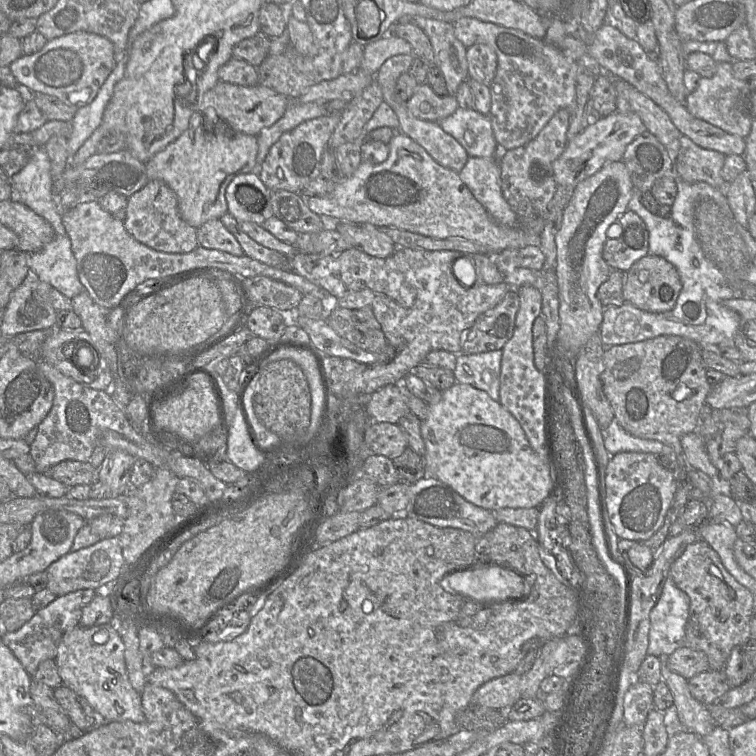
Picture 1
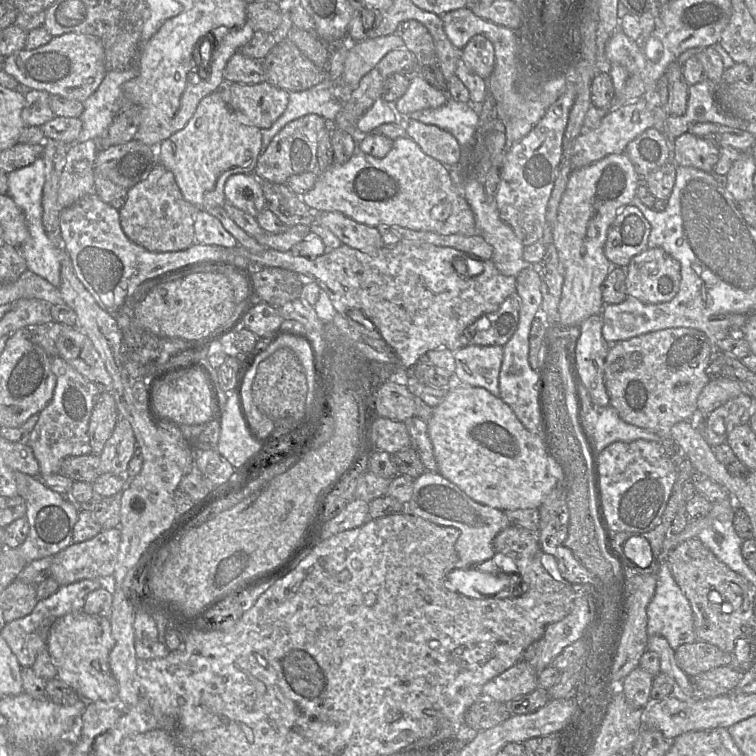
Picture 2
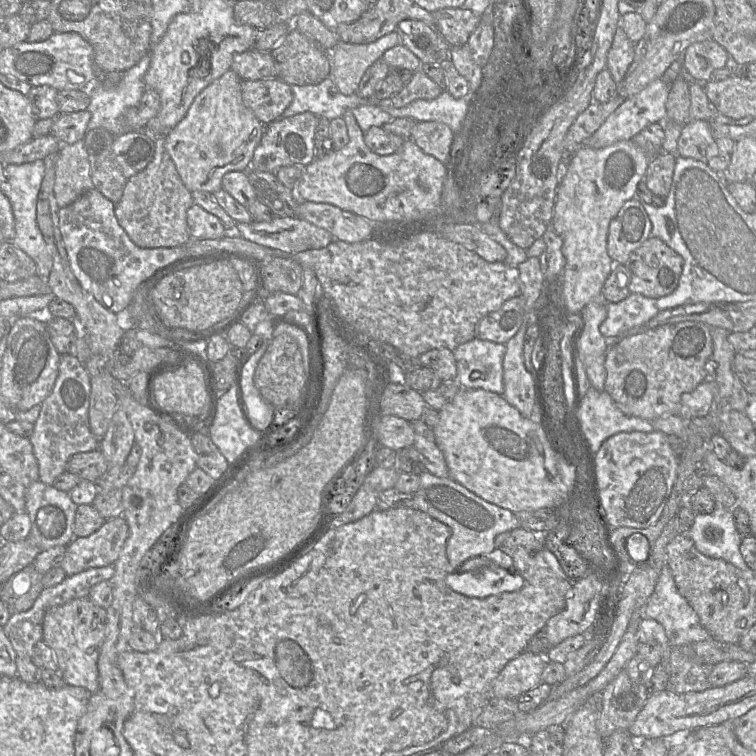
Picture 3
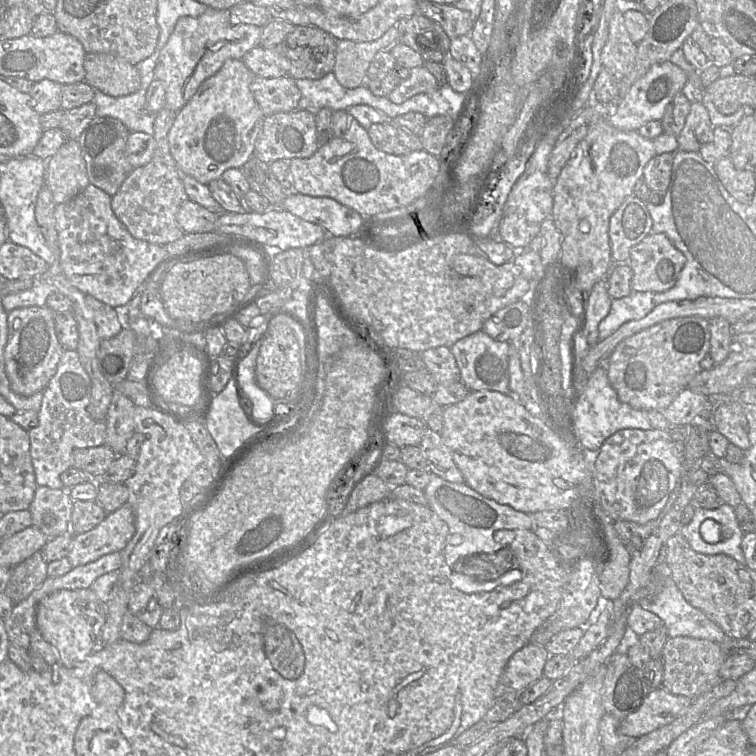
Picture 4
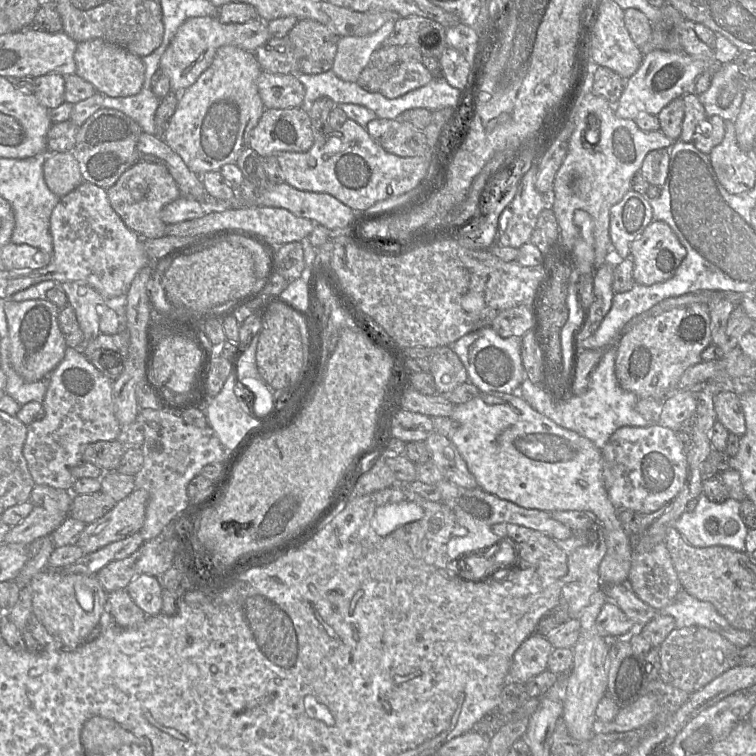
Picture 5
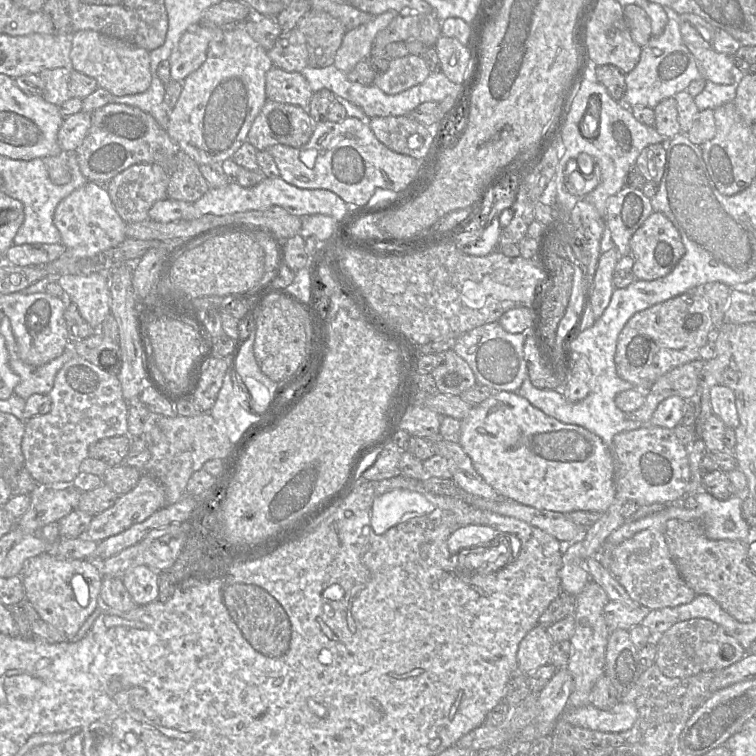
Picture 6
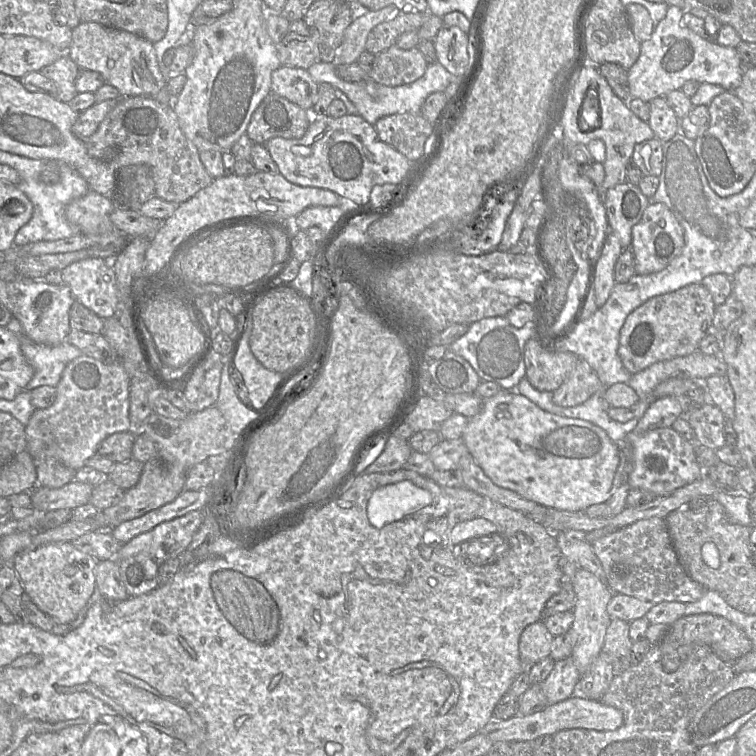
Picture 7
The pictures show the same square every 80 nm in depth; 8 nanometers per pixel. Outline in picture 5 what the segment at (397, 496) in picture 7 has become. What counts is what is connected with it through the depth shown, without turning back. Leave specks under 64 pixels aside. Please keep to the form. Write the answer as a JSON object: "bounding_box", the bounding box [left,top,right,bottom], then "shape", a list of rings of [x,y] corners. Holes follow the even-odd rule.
{"bounding_box":[371,502,423,536],"shape":[[[415,502],[389,503],[377,507],[371,525],[379,536],[387,536],[397,528],[423,516],[423,508]]]}

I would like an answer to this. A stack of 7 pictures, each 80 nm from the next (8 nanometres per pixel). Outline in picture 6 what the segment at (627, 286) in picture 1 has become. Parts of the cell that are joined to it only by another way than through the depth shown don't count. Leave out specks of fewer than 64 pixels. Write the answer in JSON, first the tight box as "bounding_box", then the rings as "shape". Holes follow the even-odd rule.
{"bounding_box":[630,211,685,281],"shape":[[[653,211],[630,239],[630,252],[634,259],[633,273],[636,279],[652,281],[669,274],[685,254],[680,233],[661,212]]]}

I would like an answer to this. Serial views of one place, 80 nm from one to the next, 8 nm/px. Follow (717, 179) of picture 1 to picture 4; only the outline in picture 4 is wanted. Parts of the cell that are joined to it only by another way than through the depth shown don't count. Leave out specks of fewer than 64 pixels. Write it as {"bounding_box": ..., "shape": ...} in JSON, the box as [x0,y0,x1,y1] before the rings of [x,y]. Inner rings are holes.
{"bounding_box":[677,101,713,152],"shape":[[[700,101],[691,102],[690,112],[677,140],[679,149],[688,152],[698,152],[702,144],[713,141],[713,126]]]}

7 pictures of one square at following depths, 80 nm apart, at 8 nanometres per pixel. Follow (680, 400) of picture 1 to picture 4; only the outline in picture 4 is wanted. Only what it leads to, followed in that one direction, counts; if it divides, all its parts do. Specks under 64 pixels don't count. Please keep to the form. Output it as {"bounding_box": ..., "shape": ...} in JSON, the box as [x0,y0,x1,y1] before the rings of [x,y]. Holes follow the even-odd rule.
{"bounding_box":[608,319,710,410],"shape":[[[668,319],[621,341],[608,358],[608,379],[621,402],[638,410],[664,410],[702,370],[701,361],[710,348],[708,319]]]}

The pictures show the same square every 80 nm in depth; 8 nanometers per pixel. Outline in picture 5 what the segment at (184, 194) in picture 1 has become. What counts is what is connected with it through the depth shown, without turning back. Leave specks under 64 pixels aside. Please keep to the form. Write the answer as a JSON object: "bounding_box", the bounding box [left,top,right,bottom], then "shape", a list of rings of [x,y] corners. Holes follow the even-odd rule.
{"bounding_box":[163,45,265,176],"shape":[[[231,45],[222,46],[217,50],[211,65],[195,83],[178,95],[178,105],[168,123],[163,140],[198,176],[210,171],[220,171],[225,164],[236,163],[240,153],[249,147],[250,132],[265,110],[257,87],[257,79],[261,73],[253,52]]]}

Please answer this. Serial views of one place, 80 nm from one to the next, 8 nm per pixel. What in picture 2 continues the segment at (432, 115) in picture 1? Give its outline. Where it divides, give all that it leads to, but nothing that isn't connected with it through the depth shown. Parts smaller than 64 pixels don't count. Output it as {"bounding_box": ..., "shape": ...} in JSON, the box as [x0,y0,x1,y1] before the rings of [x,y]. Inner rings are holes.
{"bounding_box":[392,77,448,117],"shape":[[[420,77],[412,80],[406,93],[392,105],[398,114],[405,117],[415,111],[438,108],[448,99],[447,92],[434,88]]]}

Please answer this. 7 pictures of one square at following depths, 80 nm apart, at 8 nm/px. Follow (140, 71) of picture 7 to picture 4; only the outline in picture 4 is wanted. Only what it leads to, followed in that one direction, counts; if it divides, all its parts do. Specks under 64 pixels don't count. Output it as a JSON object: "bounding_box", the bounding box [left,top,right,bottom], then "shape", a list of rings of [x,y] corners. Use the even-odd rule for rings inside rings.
{"bounding_box":[84,53,141,96],"shape":[[[86,53],[84,68],[84,81],[109,96],[126,96],[141,85],[136,65],[112,54]]]}

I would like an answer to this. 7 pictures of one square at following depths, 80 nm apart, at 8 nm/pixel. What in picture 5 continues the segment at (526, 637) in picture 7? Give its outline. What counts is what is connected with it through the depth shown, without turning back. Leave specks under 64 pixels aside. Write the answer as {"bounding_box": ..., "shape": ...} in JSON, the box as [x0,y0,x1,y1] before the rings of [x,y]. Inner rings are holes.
{"bounding_box":[508,632,553,684],"shape":[[[534,632],[515,651],[508,680],[526,684],[545,671],[553,649],[545,636]]]}

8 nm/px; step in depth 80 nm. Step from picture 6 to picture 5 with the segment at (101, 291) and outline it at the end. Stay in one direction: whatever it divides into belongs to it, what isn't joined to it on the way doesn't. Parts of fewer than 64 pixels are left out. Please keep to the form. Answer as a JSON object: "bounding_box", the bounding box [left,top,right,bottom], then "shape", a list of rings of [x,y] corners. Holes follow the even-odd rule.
{"bounding_box":[60,281,107,351],"shape":[[[67,281],[60,284],[60,288],[66,293],[68,304],[74,309],[77,321],[79,323],[80,329],[83,332],[84,338],[81,343],[81,348],[74,348],[74,349],[81,349],[84,351],[84,347],[92,340],[98,337],[100,334],[99,324],[100,324],[100,317],[104,312],[104,306],[107,303],[107,300],[94,288],[87,285],[86,283],[79,283],[77,281]]]}

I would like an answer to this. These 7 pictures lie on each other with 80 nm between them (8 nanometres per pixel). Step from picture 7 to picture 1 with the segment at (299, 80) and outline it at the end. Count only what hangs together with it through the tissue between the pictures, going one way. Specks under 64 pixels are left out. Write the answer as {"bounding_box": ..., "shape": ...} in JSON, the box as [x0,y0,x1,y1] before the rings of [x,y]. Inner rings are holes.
{"bounding_box":[200,81,289,136],"shape":[[[219,81],[204,94],[200,112],[213,108],[218,118],[233,132],[258,136],[263,128],[270,127],[284,115],[289,102],[288,97],[259,84],[247,87]]]}

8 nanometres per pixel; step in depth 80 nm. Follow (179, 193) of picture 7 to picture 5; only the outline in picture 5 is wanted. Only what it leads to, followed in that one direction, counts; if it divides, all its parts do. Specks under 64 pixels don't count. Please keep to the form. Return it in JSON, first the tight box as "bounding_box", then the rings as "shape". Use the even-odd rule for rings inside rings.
{"bounding_box":[74,108,142,189],"shape":[[[101,108],[79,127],[74,155],[84,181],[109,189],[139,159],[137,143],[142,129],[131,117],[116,109]]]}

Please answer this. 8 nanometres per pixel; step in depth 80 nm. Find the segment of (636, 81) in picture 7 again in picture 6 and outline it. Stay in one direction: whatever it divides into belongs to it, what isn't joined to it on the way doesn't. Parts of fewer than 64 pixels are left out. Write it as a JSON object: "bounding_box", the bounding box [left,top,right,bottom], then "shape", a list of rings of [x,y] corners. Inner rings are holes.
{"bounding_box":[621,7,739,107],"shape":[[[664,7],[668,22],[659,36],[652,37],[642,47],[640,60],[635,68],[625,75],[626,91],[621,100],[626,107],[654,107],[664,99],[686,91],[694,80],[706,80],[715,84],[738,83],[739,75],[734,65],[734,57],[716,52],[713,48],[695,48],[687,44],[679,29],[679,14]]]}

